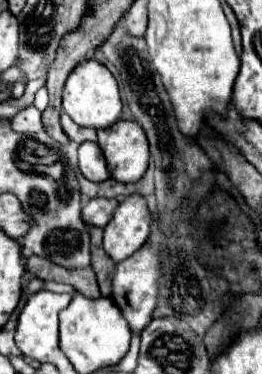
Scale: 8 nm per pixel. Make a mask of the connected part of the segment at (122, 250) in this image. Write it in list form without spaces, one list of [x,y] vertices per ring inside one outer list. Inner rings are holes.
[[[139,194],[123,200],[103,232],[103,248],[107,256],[113,262],[129,258],[147,240],[147,200]]]

